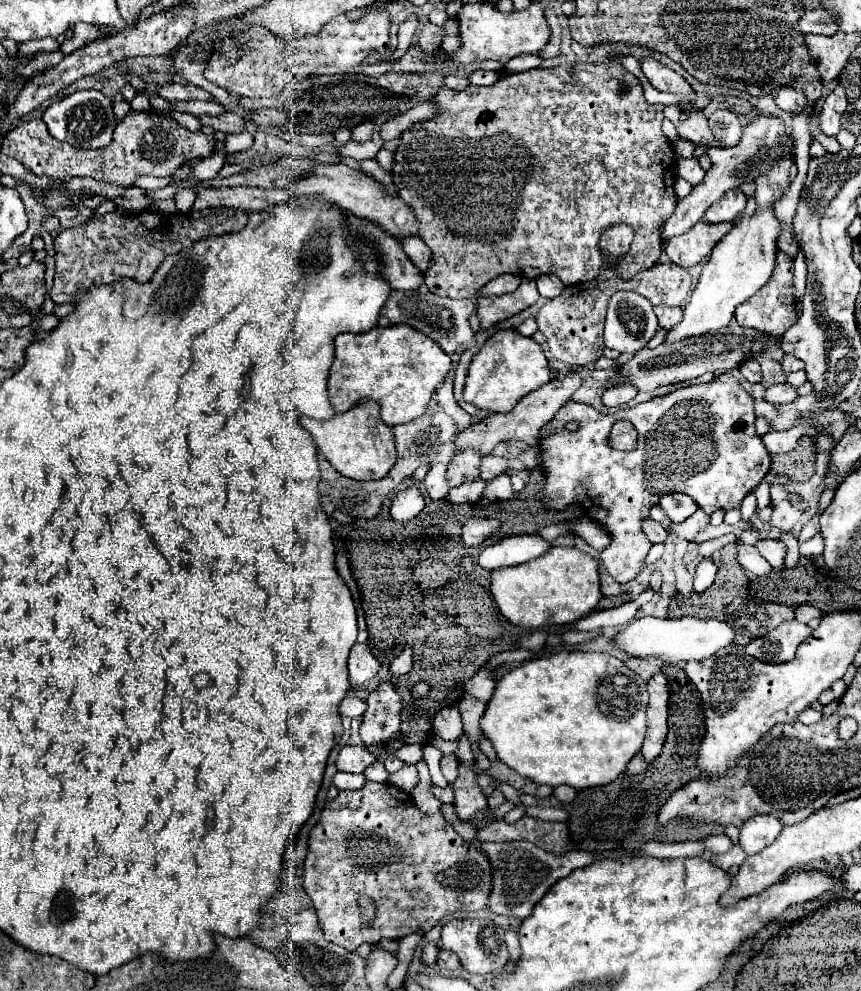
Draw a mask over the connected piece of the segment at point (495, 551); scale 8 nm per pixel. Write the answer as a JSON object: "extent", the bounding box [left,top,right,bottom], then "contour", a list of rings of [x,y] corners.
{"extent":[477,538,551,570],"contour":[[[507,538],[493,546],[487,546],[477,558],[477,564],[483,570],[517,566],[545,554],[549,548],[551,544],[543,538],[527,538],[525,542],[521,542],[521,538]]]}

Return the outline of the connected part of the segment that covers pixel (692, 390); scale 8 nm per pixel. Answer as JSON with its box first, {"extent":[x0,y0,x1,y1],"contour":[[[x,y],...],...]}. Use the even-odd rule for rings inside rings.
{"extent":[539,374,771,584],"contour":[[[721,374],[707,384],[687,386],[633,408],[617,410],[615,414],[601,414],[593,406],[569,400],[555,414],[555,418],[541,428],[541,440],[539,464],[545,474],[545,486],[539,490],[541,500],[549,510],[563,510],[569,504],[579,504],[587,510],[587,516],[593,522],[601,524],[609,532],[611,544],[601,550],[601,562],[607,572],[621,584],[635,580],[635,576],[645,568],[645,558],[651,542],[643,534],[641,522],[649,516],[649,510],[659,504],[661,496],[667,492],[683,492],[691,496],[705,514],[739,508],[743,498],[761,484],[771,466],[769,452],[761,438],[755,434],[753,400],[731,374]],[[571,420],[581,422],[581,428],[577,432],[565,430],[565,424]],[[617,420],[629,420],[637,430],[637,450],[619,452],[611,448],[609,432]]]}

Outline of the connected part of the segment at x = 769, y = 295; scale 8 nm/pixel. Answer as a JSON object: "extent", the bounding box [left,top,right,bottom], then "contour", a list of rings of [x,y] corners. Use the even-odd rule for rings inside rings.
{"extent":[735,252,799,336],"contour":[[[777,252],[777,264],[775,264],[775,270],[773,270],[769,282],[753,298],[743,302],[735,310],[735,318],[737,318],[739,326],[755,328],[755,330],[771,334],[771,336],[785,334],[797,322],[799,316],[795,314],[795,308],[793,308],[793,260],[787,254]]]}

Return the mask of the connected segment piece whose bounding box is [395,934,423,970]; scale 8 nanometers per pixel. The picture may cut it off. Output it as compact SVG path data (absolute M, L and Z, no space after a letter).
M413 934L413 936L405 936L405 938L399 940L399 952L397 952L399 964L397 964L395 968L407 970L407 966L409 966L411 960L413 960L413 954L415 954L417 946L421 944L421 938L423 938L423 934Z

